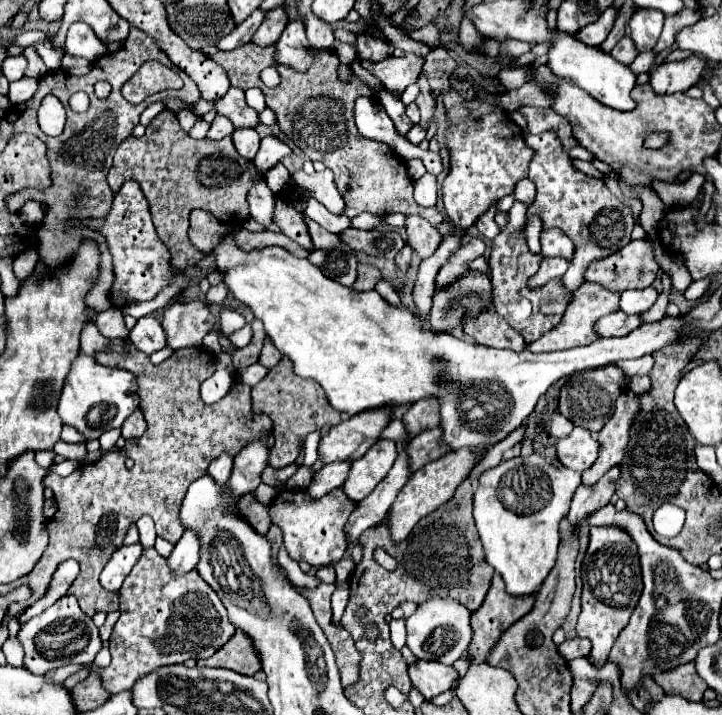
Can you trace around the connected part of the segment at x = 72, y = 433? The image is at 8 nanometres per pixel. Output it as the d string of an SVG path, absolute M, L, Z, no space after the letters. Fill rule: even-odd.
M63 426L63 432L61 432L61 440L65 442L87 442L87 438L83 434L79 434L73 426Z

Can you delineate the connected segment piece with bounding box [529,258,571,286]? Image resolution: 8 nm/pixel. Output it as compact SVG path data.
M543 258L539 272L529 280L529 284L531 286L541 286L541 284L553 280L553 278L561 278L563 272L567 272L569 264L571 262L565 260L565 258Z

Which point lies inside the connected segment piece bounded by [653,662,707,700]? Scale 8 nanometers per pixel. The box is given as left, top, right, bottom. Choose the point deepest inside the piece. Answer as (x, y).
(682, 679)

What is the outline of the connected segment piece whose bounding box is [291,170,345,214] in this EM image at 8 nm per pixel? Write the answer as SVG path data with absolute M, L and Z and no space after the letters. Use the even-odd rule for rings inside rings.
M303 170L291 174L291 184L297 192L305 194L307 198L315 198L319 200L329 212L333 214L343 214L345 210L345 204L343 204L343 198L339 196L337 188L335 188L335 182L333 182L333 176L331 176L331 170L325 170L325 172L315 172L311 176L307 176Z

